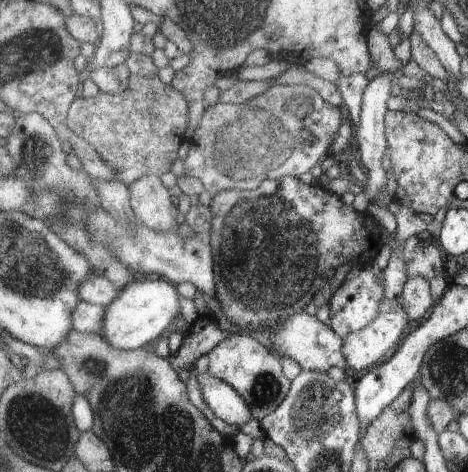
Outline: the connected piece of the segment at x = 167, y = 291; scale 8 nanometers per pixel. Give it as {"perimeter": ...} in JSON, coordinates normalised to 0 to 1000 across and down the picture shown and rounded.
{"perimeter":[[[299,587],[265,606],[261,621],[231,650],[222,650],[222,659],[226,667],[209,710],[248,739],[286,742],[342,714],[342,706],[350,706],[363,684],[372,689],[376,667],[385,667],[385,633],[376,608],[368,608],[363,597],[342,589],[314,595]]]}

